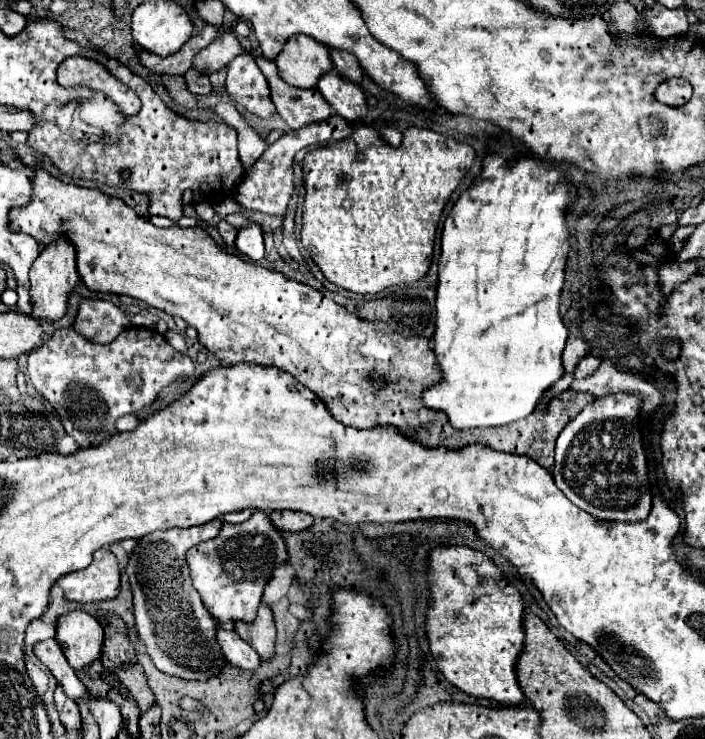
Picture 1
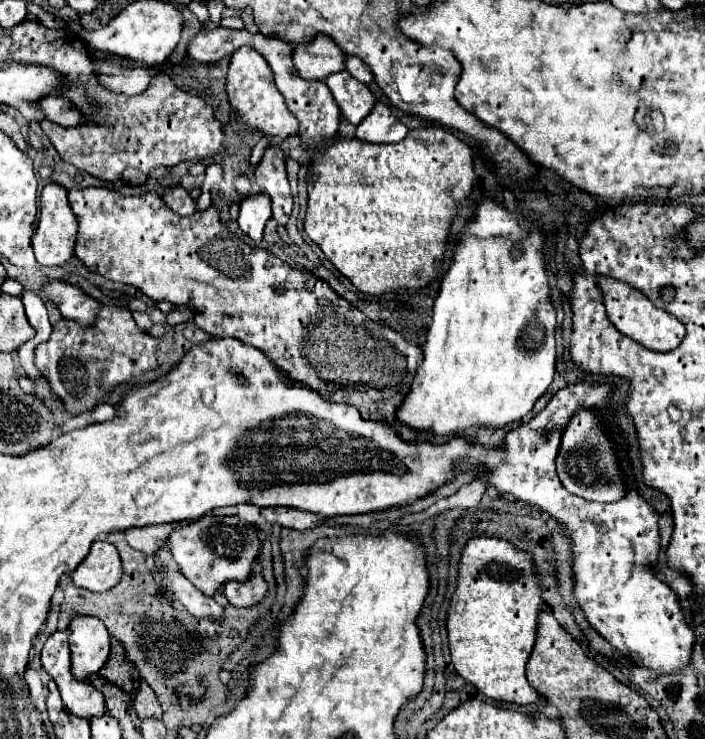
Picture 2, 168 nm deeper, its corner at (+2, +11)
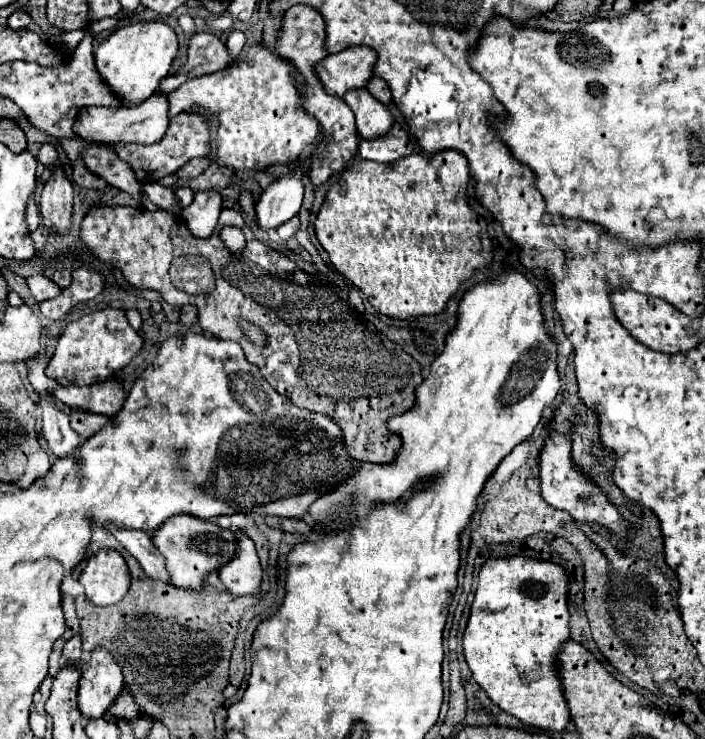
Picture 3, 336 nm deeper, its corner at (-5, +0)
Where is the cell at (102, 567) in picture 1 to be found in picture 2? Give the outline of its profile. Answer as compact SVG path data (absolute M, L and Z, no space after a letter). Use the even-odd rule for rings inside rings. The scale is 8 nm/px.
M96 541L88 557L72 573L76 587L88 591L110 591L122 577L122 565L118 549L108 541Z

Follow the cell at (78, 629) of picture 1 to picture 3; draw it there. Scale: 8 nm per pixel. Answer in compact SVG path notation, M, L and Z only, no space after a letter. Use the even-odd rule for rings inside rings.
M97 648L91 660L81 664L79 680L79 710L87 718L99 718L107 712L113 700L123 690L123 674L113 656Z

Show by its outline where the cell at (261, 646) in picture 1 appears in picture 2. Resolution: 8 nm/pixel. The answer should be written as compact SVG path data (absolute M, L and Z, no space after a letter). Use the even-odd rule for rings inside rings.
M252 573L246 581L228 581L224 595L234 607L252 607L266 595L266 581L260 573Z

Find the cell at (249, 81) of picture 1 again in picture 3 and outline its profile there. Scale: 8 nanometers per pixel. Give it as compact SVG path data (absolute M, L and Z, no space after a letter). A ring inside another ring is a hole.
M263 44L249 48L239 66L187 80L169 94L169 118L199 104L219 116L217 162L237 170L267 170L273 164L299 160L301 152L317 140L319 126L303 110L291 78L291 66Z

